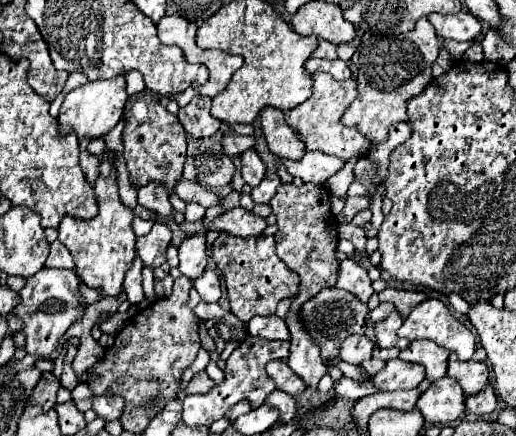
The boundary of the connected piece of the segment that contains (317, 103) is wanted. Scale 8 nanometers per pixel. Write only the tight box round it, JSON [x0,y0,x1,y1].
[285,73,371,161]

